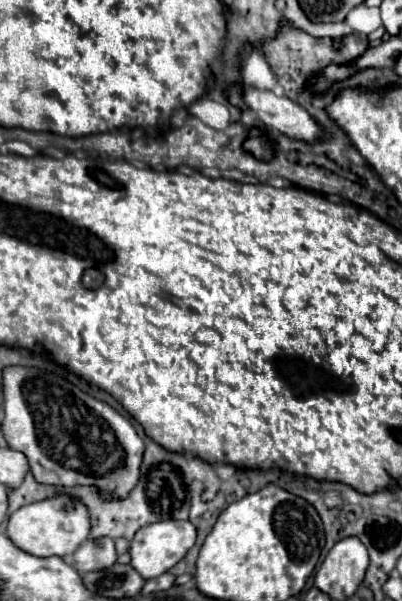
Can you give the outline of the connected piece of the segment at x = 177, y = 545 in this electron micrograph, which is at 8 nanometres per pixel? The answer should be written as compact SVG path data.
M159 521L155 525L147 525L139 529L139 533L135 533L131 541L131 549L129 549L131 565L145 581L155 579L167 573L185 557L185 553L195 545L195 537L197 531L189 521Z

